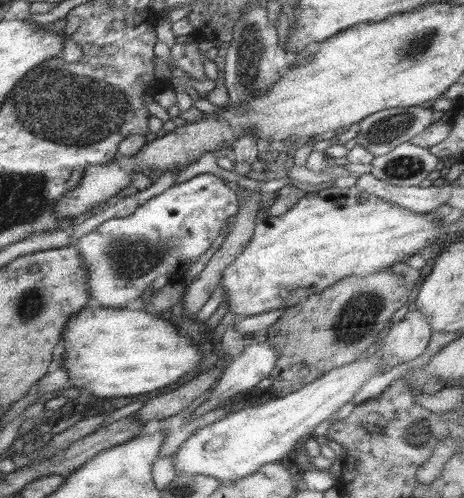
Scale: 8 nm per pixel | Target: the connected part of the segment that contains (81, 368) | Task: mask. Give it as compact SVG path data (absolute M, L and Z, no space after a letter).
M138 305L121 308L85 308L72 314L66 321L61 333L63 357L60 368L67 373L68 386L88 391L99 398L117 398L147 394L162 390L185 373L193 372L199 366L203 354L195 348L195 341L181 336L174 325L162 319L158 312L145 310Z

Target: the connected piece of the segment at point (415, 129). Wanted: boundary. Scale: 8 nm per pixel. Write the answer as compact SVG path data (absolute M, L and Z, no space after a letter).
M421 105L403 108L384 108L383 110L368 114L365 118L358 121L357 134L353 136L353 142L357 146L363 146L373 156L381 156L389 152L394 146L411 140L417 134L421 134L437 117L437 112L430 107L424 108Z

